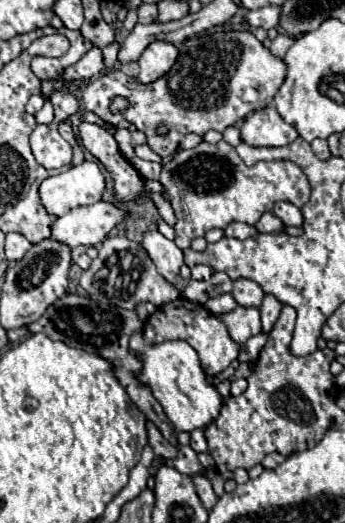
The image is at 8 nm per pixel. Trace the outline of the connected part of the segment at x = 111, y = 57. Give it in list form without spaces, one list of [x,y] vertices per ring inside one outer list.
[[[113,41],[113,43],[109,43],[107,47],[103,47],[103,57],[105,57],[105,61],[107,61],[107,71],[115,67],[119,49],[121,49],[121,43],[119,43],[119,41]]]

